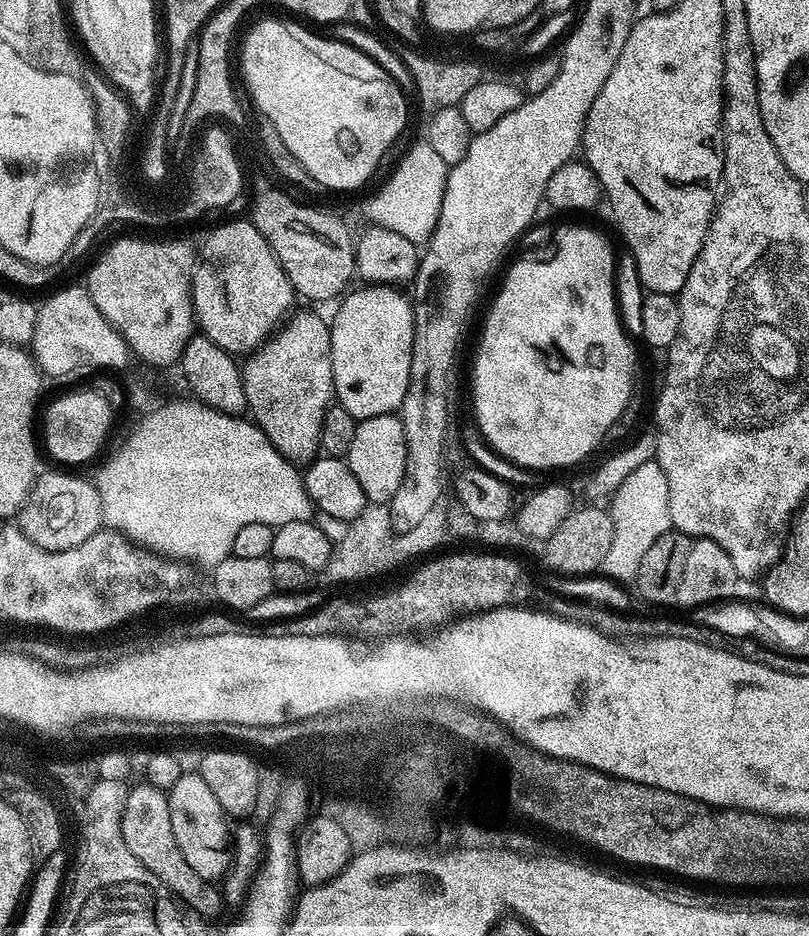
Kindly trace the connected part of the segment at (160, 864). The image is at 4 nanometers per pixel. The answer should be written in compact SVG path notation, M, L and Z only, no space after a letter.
M139 782L132 789L127 789L120 809L120 829L122 842L126 842L126 850L138 858L142 866L181 904L189 907L201 917L209 918L222 905L222 892L211 880L198 878L195 870L182 858L182 850L178 850L178 842L174 842L174 830L170 827L170 806L163 788L156 788L153 784Z

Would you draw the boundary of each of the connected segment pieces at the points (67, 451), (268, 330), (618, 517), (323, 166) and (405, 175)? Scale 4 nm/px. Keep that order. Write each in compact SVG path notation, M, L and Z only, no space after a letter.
M86 390L86 392L68 392L65 394L65 396L60 396L57 398L56 401L53 402L52 405L49 406L48 409L45 410L43 409L42 412L42 420L44 416L44 436L42 432L42 444L44 447L44 444L46 447L48 447L48 452L50 455L53 456L54 459L57 460L58 463L57 465L60 466L72 466L68 464L84 464L87 462L87 460L92 460L96 456L96 451L99 450L100 447L103 446L104 444L104 439L107 438L108 436L108 431L111 430L112 428L112 418L114 418L114 411L110 408L110 406L107 405L106 399L103 398L102 394L93 391L93 390Z
M243 218L232 220L229 224L218 225L217 228L205 238L204 245L198 248L198 259L195 261L192 270L192 311L199 331L203 336L208 338L214 346L218 346L231 354L241 354L240 352L244 352L243 354L252 354L256 352L256 350L285 323L286 317L293 311L292 300L294 301L294 293L290 286L290 278L286 278L286 270L282 270L282 266L278 262L274 250L270 250L270 242L266 242L266 238L262 238L262 234L258 234L258 230L254 230L252 225L245 222Z
M653 459L627 475L626 480L611 495L610 504L613 541L599 571L613 581L632 582L638 574L638 562L642 562L646 550L650 550L650 546L654 546L654 542L658 542L658 538L672 528L670 486L662 466Z
M256 28L254 38L249 41L249 49L250 83L256 90L250 97L251 103L260 104L259 115L272 124L294 158L325 190L333 188L336 192L352 192L362 187L375 174L375 162L368 160L360 168L356 160L348 164L347 158L340 156L340 152L377 152L380 156L386 155L388 144L396 140L396 128L404 128L408 124L405 92L395 87L394 81L389 78L378 82L362 82L359 78L349 78L327 65L320 65L320 60L306 58L306 54L298 50L298 45L290 42L290 37L282 34L280 28Z
M427 142L416 144L400 160L400 165L392 172L392 177L381 186L380 192L372 196L368 204L368 216L373 225L389 228L402 238L410 238L410 242L423 245L431 240L432 231L442 210L442 198L448 181L449 165L438 158Z

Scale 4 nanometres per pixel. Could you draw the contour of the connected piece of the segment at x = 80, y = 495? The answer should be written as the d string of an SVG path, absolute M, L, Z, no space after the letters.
M41 471L28 495L28 501L18 513L18 524L23 532L38 546L47 552L76 548L86 538L101 531L104 524L104 510L100 489L91 479L83 480L80 476L71 476L71 471Z

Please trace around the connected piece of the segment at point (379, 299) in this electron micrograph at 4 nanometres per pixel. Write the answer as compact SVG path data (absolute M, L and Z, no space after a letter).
M364 284L357 292L349 291L335 305L336 317L330 320L332 391L335 399L357 422L382 414L393 414L402 406L402 398L406 398L406 386L410 382L410 358L414 350L414 310L411 299L405 293L403 296L400 290L391 284Z

